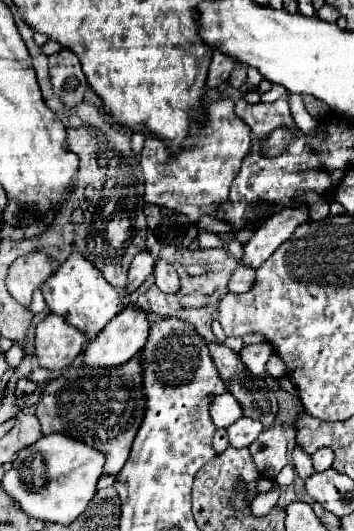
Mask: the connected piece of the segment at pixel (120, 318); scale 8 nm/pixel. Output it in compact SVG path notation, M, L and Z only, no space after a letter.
M129 304L127 308L123 308L115 316L115 320L111 320L107 324L107 328L103 328L99 332L99 336L93 342L87 344L83 364L87 364L89 368L115 368L119 364L125 364L127 360L131 360L145 346L147 336L149 336L147 312L141 310L141 306L137 306L137 304Z

